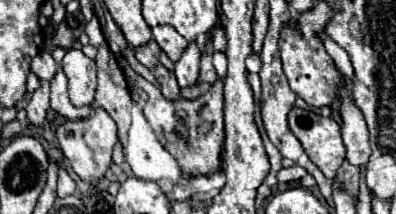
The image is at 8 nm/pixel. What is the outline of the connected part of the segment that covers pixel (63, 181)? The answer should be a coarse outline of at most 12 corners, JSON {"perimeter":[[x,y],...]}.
{"perimeter":[[59,167],[57,195],[73,195],[75,181]]}

